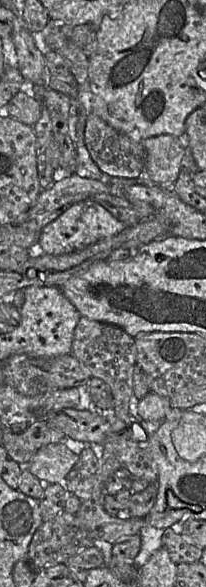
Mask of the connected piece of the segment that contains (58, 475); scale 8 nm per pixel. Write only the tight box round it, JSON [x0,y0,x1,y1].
[20,438,103,485]

